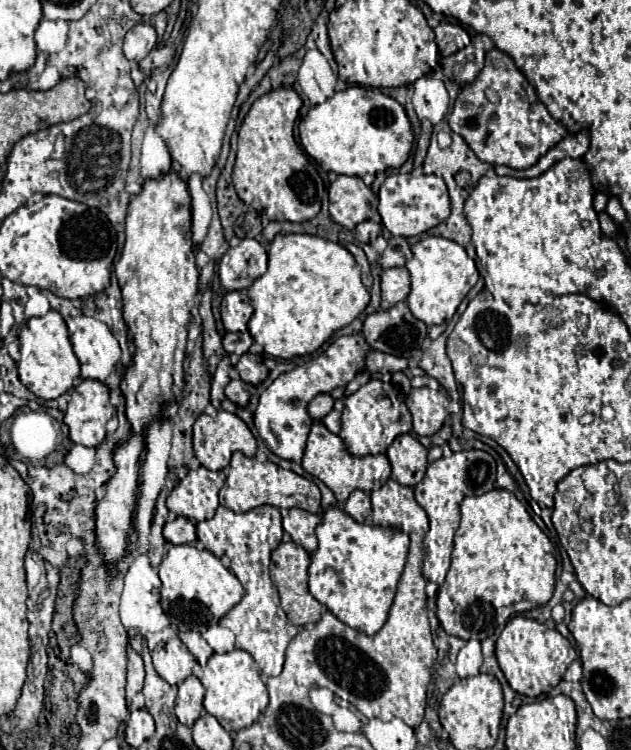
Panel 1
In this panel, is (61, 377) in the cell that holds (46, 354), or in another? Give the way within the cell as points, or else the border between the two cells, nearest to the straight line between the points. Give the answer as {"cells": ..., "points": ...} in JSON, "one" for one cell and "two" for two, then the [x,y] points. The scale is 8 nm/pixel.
{"cells":"one","points":[[54,366]]}

